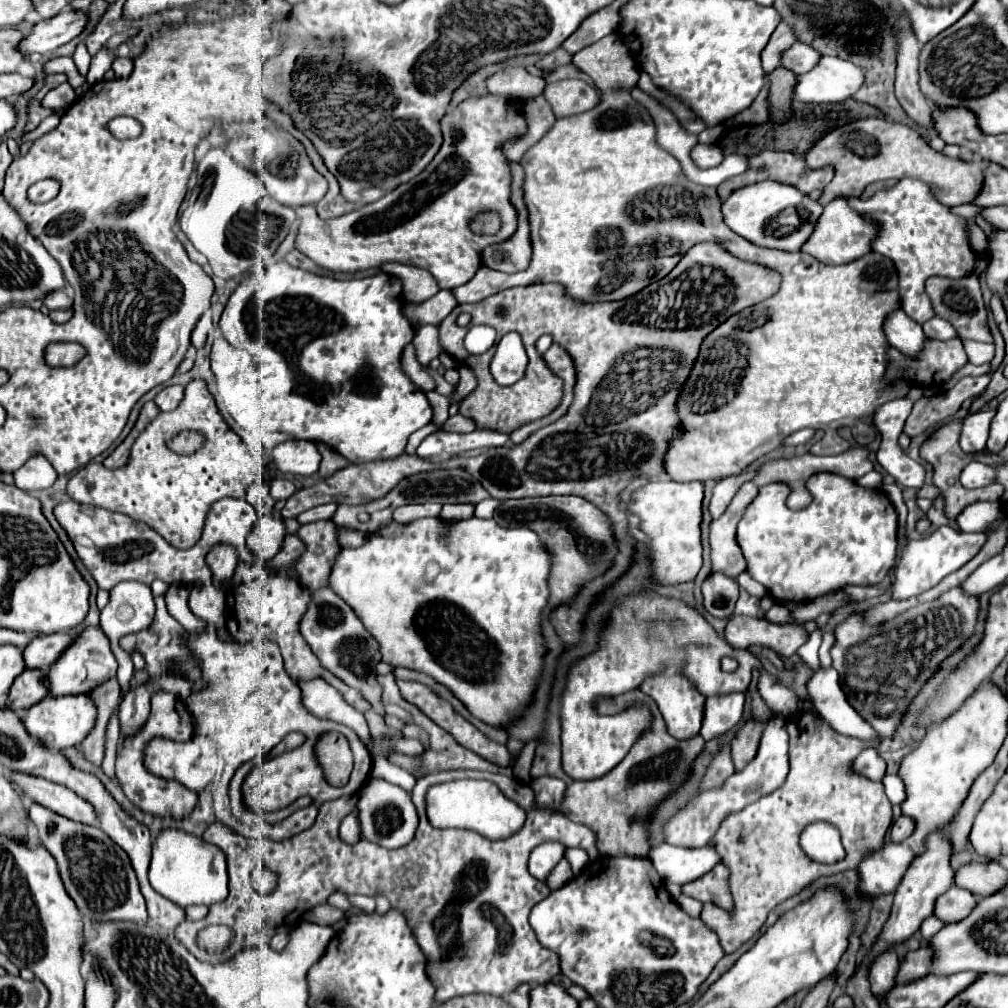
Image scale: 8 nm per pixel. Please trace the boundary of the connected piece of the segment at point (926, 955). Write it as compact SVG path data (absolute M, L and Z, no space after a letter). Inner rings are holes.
M929 947L907 953L905 961L901 963L897 983L909 983L913 979L921 979L921 977L929 975L931 965L933 965L933 951L929 951Z

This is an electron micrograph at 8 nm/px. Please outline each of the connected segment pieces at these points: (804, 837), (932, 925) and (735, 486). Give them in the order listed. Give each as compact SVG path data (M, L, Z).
M829 823L809 825L801 833L801 847L813 861L819 863L835 863L835 859L843 859L845 855L840 833Z
M929 917L929 919L925 919L923 921L923 925L921 925L921 935L929 941L933 935L935 935L935 931L941 931L941 927L945 927L945 921L941 921L941 919L937 919L937 917Z
M751 465L745 473L741 475L735 475L735 477L727 477L727 479L721 479L717 483L717 487L713 489L713 497L711 497L711 503L709 503L709 511L713 515L713 519L721 517L725 513L725 509L729 507L729 503L733 501L733 497L737 495L739 487L747 481L751 481L757 473L757 465Z

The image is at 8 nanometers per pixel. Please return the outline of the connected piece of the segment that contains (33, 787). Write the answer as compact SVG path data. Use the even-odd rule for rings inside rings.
M15 773L13 781L17 783L17 791L27 795L31 801L45 805L47 809L71 819L81 821L87 825L97 823L97 811L91 803L85 803L75 791L61 787L59 783L49 783L47 779Z

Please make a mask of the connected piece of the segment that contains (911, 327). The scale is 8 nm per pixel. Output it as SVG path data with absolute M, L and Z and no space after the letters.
M897 311L889 321L885 321L885 335L893 347L897 347L906 356L914 357L923 349L926 336L922 326L913 319L909 323L901 323L903 311Z

